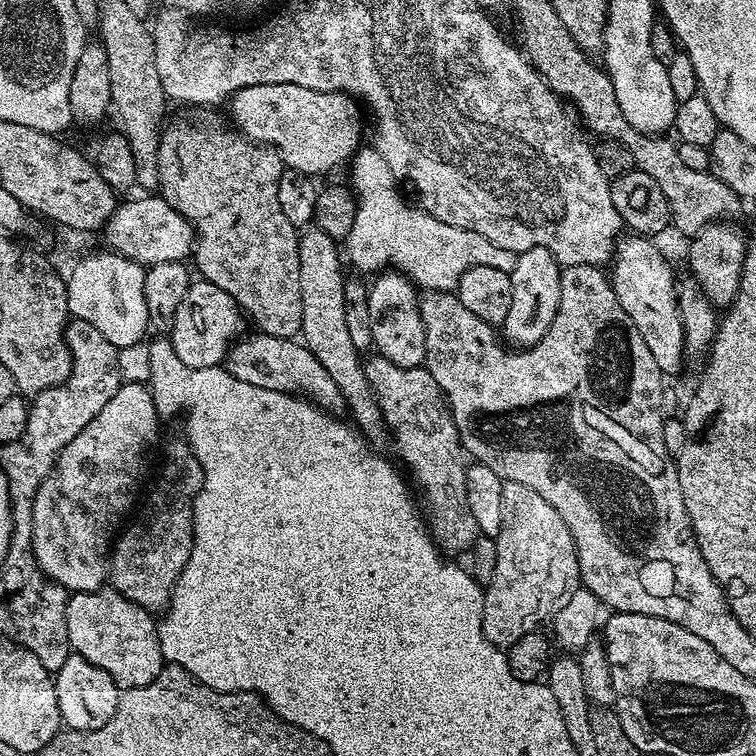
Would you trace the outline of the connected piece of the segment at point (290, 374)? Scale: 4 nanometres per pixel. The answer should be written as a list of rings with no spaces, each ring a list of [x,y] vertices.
[[[241,335],[228,349],[222,365],[231,376],[238,378],[238,382],[250,382],[250,386],[262,386],[266,390],[291,392],[333,414],[345,411],[343,396],[334,379],[303,342],[286,336],[248,335]]]

